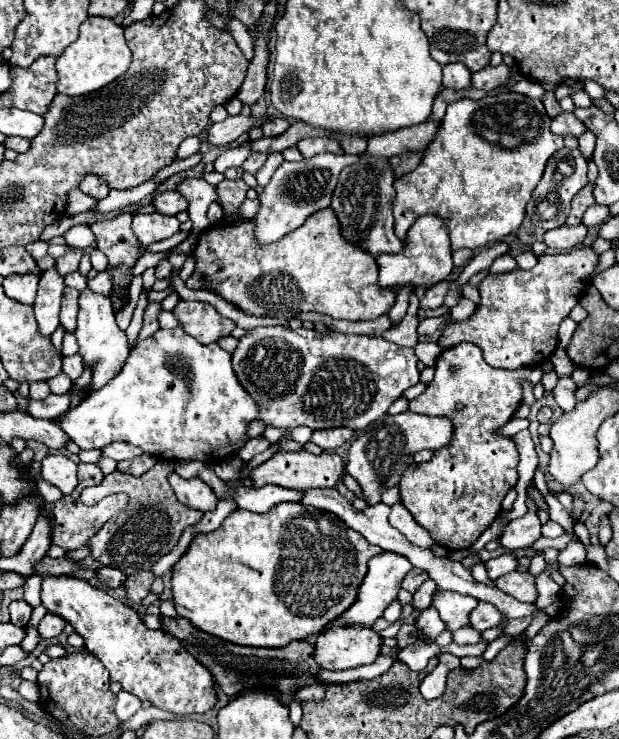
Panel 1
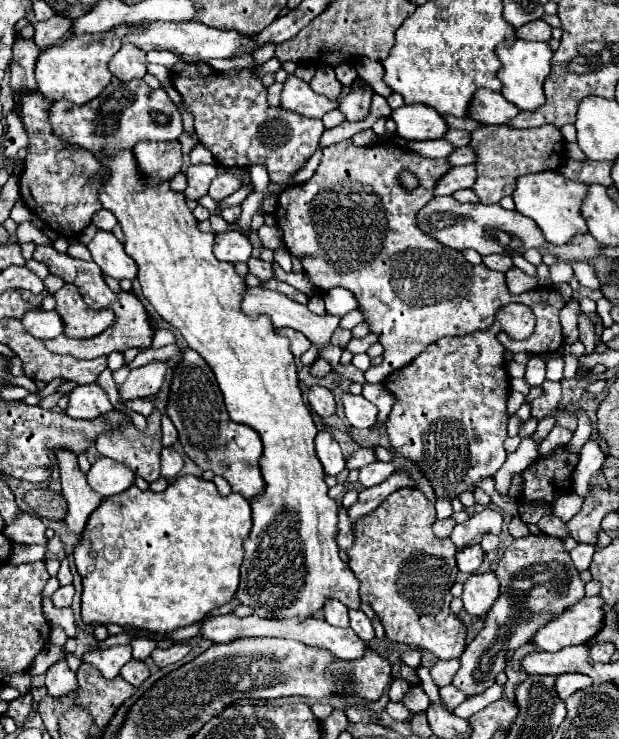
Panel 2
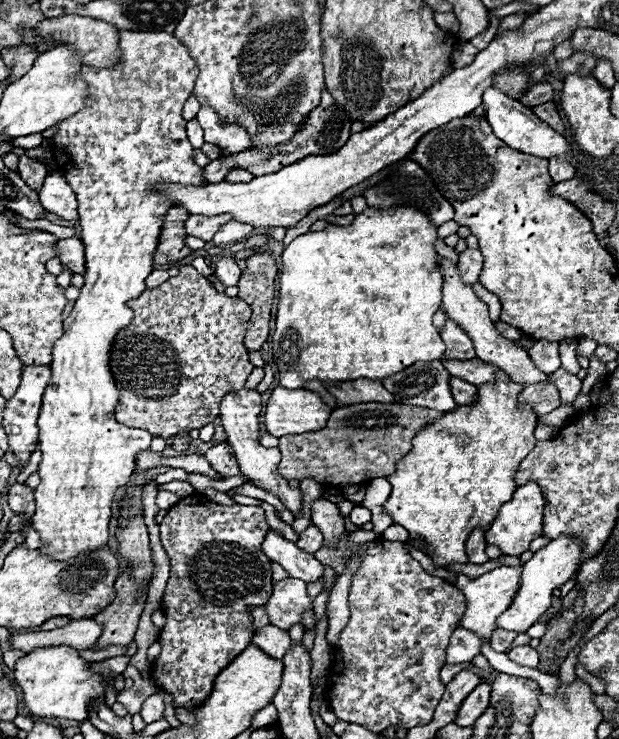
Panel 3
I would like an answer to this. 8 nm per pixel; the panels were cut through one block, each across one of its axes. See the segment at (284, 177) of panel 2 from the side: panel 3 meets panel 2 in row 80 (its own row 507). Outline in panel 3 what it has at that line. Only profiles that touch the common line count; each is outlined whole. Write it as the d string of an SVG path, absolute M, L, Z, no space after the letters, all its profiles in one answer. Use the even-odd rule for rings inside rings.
M204 494L182 498L160 522L162 546L170 558L170 580L162 598L162 612L166 616L162 636L158 636L162 652L152 662L150 676L156 686L172 694L174 708L182 706L194 710L202 706L214 688L216 676L250 644L254 630L250 608L266 604L274 586L272 562L262 554L260 548L268 532L270 526L260 506L224 506L208 500Z

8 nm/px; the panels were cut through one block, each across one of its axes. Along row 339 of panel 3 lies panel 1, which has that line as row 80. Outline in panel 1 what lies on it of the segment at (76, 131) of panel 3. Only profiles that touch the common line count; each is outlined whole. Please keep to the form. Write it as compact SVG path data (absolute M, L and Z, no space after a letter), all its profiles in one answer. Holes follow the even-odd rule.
M88 16L80 26L80 36L74 44L70 44L62 56L56 60L58 70L58 92L68 96L82 96L90 94L94 90L100 90L102 86L114 82L118 76L122 76L132 62L132 52L124 40L122 26L118 26L110 18L100 16Z

